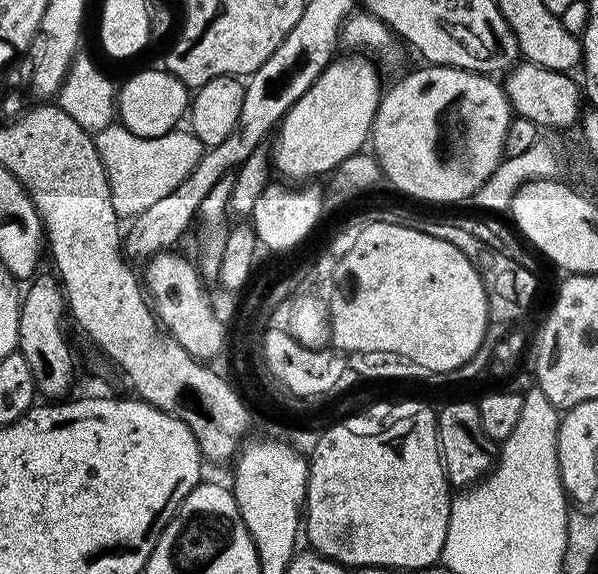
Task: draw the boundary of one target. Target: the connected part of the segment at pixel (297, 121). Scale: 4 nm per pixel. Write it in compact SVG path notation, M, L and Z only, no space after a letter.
M342 56L334 57L330 62L329 67L325 69L320 76L315 80L315 84L311 84L311 88L307 92L303 92L303 96L299 96L297 103L291 107L285 114L285 118L281 121L281 125L275 131L275 139L277 143L272 143L271 146L271 162L277 170L282 174L282 179L285 180L317 180L320 174L336 171L343 160L347 160L352 154L362 153L366 149L367 143L370 141L373 132L373 121L375 120L375 112L378 104L381 103L381 95L383 93L383 85L381 86L381 78L377 75L377 70L373 67L374 59L369 56L349 56L353 58L341 58Z

